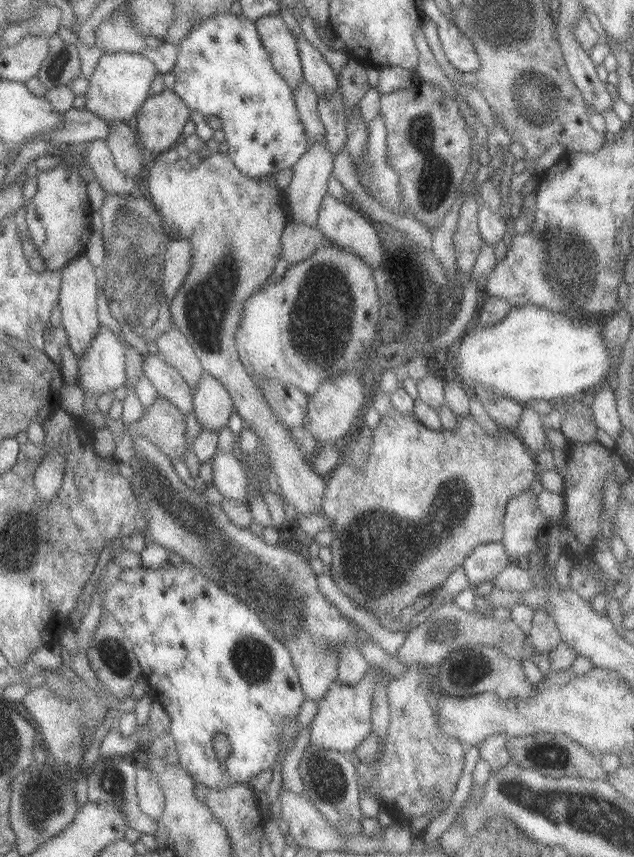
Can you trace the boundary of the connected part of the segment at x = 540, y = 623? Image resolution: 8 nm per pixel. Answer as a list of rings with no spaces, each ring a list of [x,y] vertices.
[[[543,609],[532,612],[528,631],[528,644],[534,648],[538,656],[547,654],[561,643],[561,636],[554,625],[554,620]]]

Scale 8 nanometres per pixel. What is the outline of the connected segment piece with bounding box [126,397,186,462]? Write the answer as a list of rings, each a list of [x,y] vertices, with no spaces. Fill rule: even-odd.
[[[157,397],[153,404],[143,410],[137,422],[126,427],[129,438],[134,434],[144,436],[151,444],[159,448],[169,462],[174,458],[183,460],[186,448],[186,430],[183,424],[185,414],[167,400]]]

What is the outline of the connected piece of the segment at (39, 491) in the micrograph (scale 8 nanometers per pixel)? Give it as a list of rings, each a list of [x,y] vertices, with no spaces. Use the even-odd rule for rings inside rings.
[[[51,450],[44,461],[39,462],[33,472],[33,489],[39,500],[53,500],[61,487],[65,459],[57,450]]]

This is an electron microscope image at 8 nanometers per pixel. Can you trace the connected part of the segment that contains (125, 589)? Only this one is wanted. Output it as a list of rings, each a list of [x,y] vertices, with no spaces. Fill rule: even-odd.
[[[173,559],[166,566],[157,568],[139,567],[134,569],[121,569],[102,591],[98,592],[98,603],[100,612],[108,612],[108,615],[119,625],[125,638],[130,641],[137,661],[140,674],[147,681],[153,701],[160,704],[165,714],[170,718],[168,735],[174,742],[174,747],[178,756],[178,766],[180,766],[192,778],[196,784],[201,784],[205,788],[224,788],[236,782],[247,783],[252,776],[257,776],[259,772],[271,768],[271,764],[276,761],[278,750],[280,750],[280,734],[282,734],[282,722],[284,718],[294,718],[300,711],[300,706],[304,701],[300,684],[294,666],[291,664],[288,650],[267,630],[265,621],[253,609],[242,603],[235,595],[225,592],[219,585],[211,582],[200,573],[198,568]],[[216,734],[222,734],[228,742],[228,755],[220,762],[212,747],[212,740]]]

